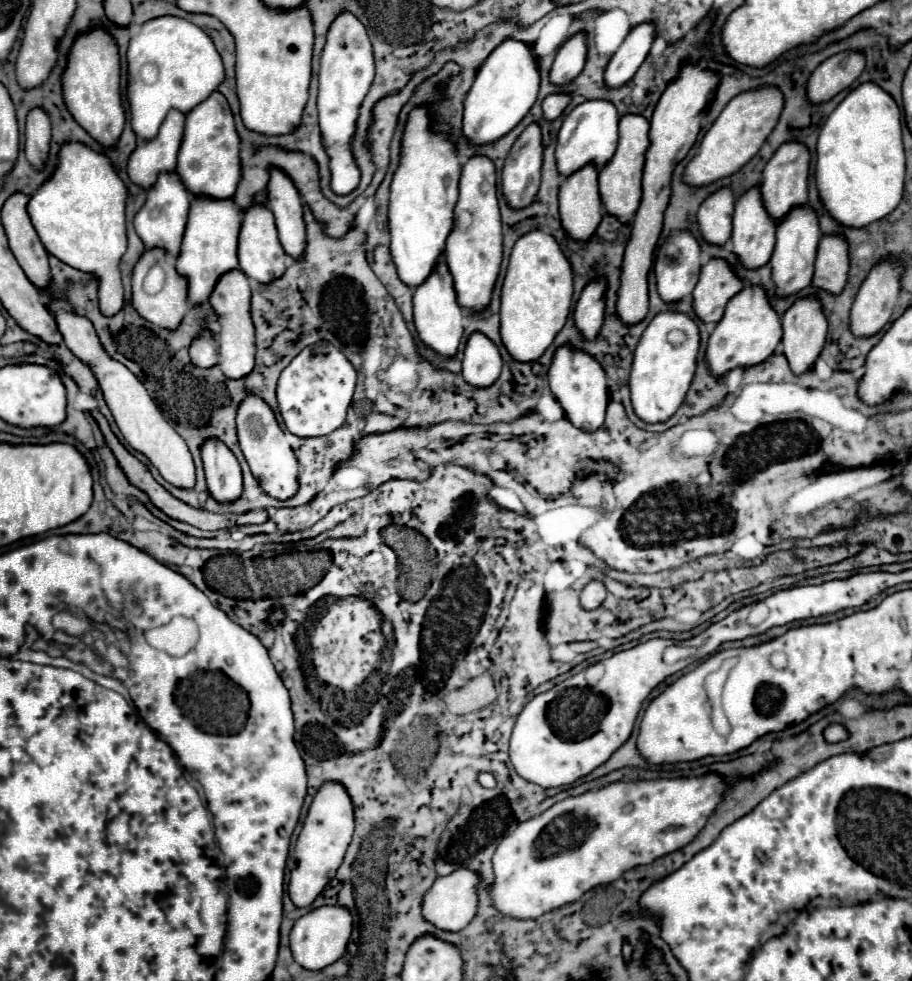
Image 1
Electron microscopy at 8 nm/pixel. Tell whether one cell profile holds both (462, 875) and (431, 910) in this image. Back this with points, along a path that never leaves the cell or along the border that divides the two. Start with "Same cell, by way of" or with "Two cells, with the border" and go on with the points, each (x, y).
Same cell, by way of (444, 892)

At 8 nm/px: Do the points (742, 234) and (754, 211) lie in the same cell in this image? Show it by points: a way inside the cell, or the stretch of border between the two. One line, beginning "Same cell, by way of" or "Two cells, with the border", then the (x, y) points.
Same cell, by way of (746, 222)

